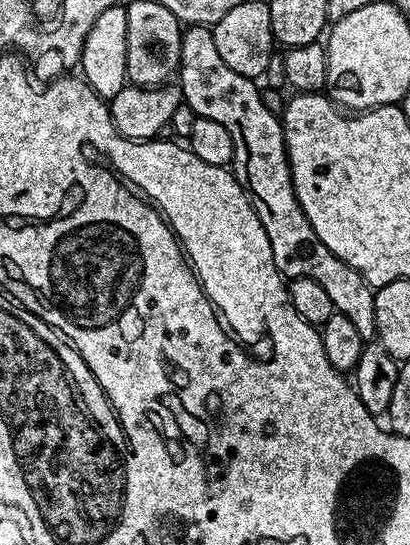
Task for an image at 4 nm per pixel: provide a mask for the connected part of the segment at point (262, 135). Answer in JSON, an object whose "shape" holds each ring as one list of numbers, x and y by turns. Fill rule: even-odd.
{"shape":[[192,24,186,25,181,32,180,78,181,97,197,113,197,117,216,120,218,124,223,124,223,128,227,128,233,145,231,169,237,176,237,182,249,195,253,210,259,216,259,220,267,232,267,240,271,240,271,256,275,268,286,279,310,278,323,284,323,292,327,292,327,296,331,296,334,311,347,316,347,320,351,320,351,324,355,324,361,339,372,339,375,334,374,291,363,280,363,276,359,276,359,272,355,272,355,268,351,268,345,261,336,258,321,243,319,236,311,228,311,224,295,196,289,157,285,151,285,132,281,119,263,106,258,83,247,76,239,76,239,72,235,72,231,68,227,68,227,64,223,64,223,56,219,56,219,48,215,48,215,40,210,27]]}

